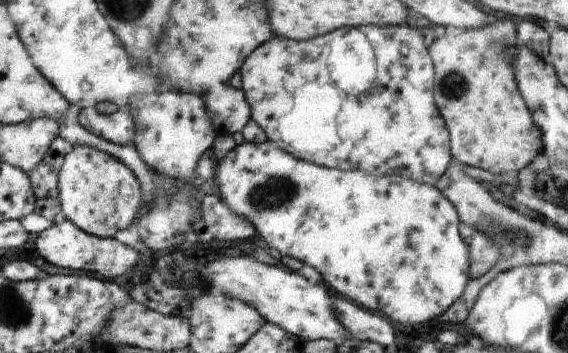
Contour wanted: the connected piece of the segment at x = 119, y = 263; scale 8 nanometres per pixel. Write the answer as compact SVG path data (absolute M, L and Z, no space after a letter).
M66 219L55 223L51 228L39 234L36 244L37 254L44 257L49 263L62 267L62 269L88 271L88 273L90 271L108 273L108 275L100 275L100 277L109 281L112 277L120 277L120 273L128 271L138 261L136 250L128 249L128 246L121 244L114 238L93 236Z

